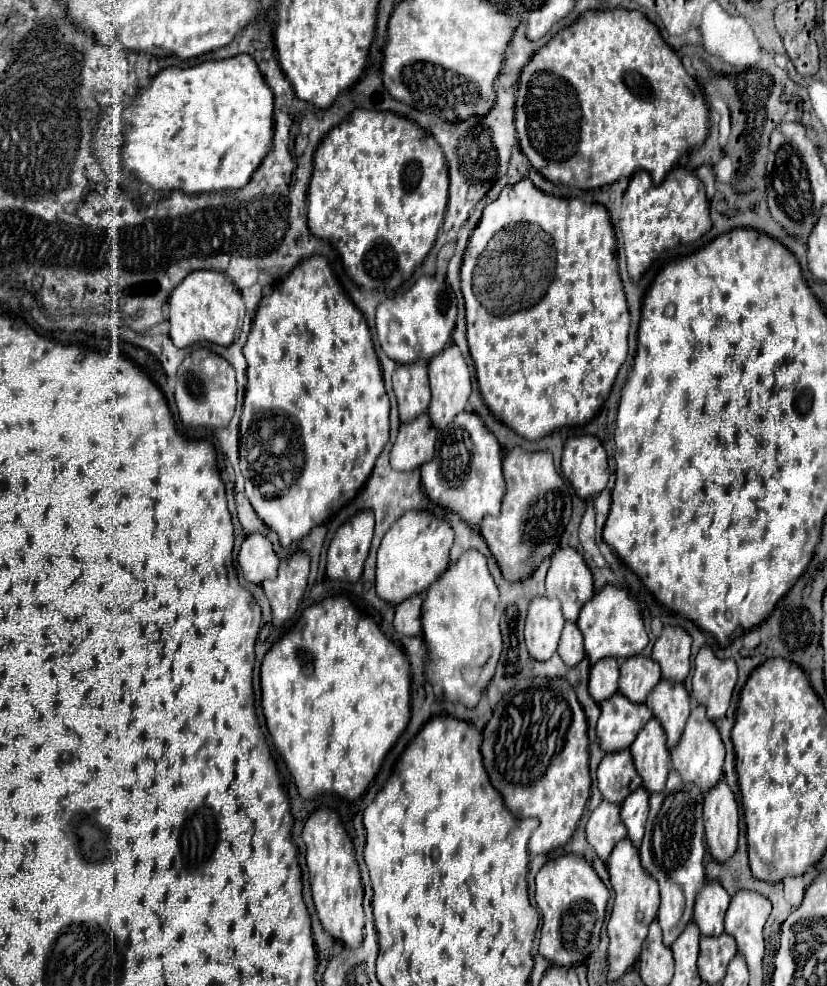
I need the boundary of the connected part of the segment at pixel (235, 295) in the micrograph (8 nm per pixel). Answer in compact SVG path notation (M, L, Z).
M202 269L190 273L170 295L170 339L176 347L188 347L196 341L230 345L238 337L238 323L244 315L244 299L222 271Z

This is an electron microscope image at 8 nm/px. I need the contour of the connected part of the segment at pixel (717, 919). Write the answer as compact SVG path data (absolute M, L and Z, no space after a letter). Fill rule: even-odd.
M708 881L694 903L694 923L702 935L720 935L724 931L724 915L730 895L718 881Z

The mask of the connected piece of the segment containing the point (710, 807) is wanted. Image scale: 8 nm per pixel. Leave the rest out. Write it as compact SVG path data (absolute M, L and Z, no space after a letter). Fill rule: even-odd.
M724 777L704 795L704 825L710 855L726 861L738 845L738 805Z

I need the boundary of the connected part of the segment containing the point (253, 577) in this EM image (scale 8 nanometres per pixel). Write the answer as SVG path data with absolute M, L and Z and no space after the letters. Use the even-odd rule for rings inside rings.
M252 533L244 539L238 553L238 565L248 583L258 585L264 579L274 579L278 563L280 559L266 537L262 537L260 533Z

